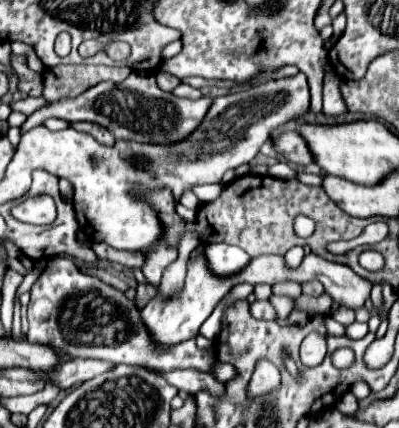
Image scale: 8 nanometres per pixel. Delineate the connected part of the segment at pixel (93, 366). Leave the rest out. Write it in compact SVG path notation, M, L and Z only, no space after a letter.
M75 358L75 360L69 360L65 364L59 364L49 376L59 388L69 388L69 386L81 384L85 380L91 380L91 378L95 378L107 370L113 370L113 368L115 368L113 362Z

